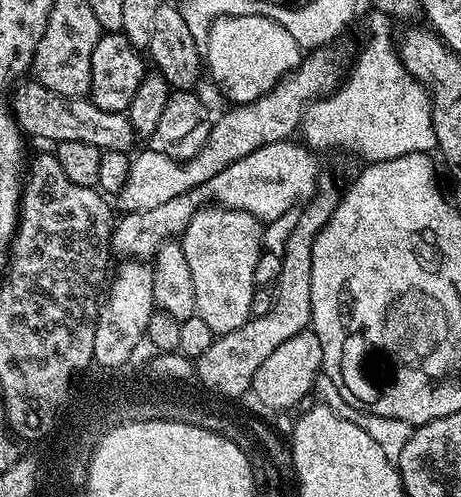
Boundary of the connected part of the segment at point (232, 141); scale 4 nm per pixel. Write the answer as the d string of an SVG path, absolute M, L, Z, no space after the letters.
M323 48L310 51L296 69L289 71L277 82L275 88L255 101L228 107L225 114L214 119L207 141L195 156L181 161L166 153L155 152L152 148L145 148L137 156L135 154L130 159L127 184L123 184L121 193L116 195L116 205L121 205L120 209L126 214L159 208L159 204L167 204L167 200L183 196L196 186L202 186L223 168L249 155L255 148L265 143L288 141L301 125L304 107L314 98L322 97L326 90L338 85L340 72L336 62L326 52Z

